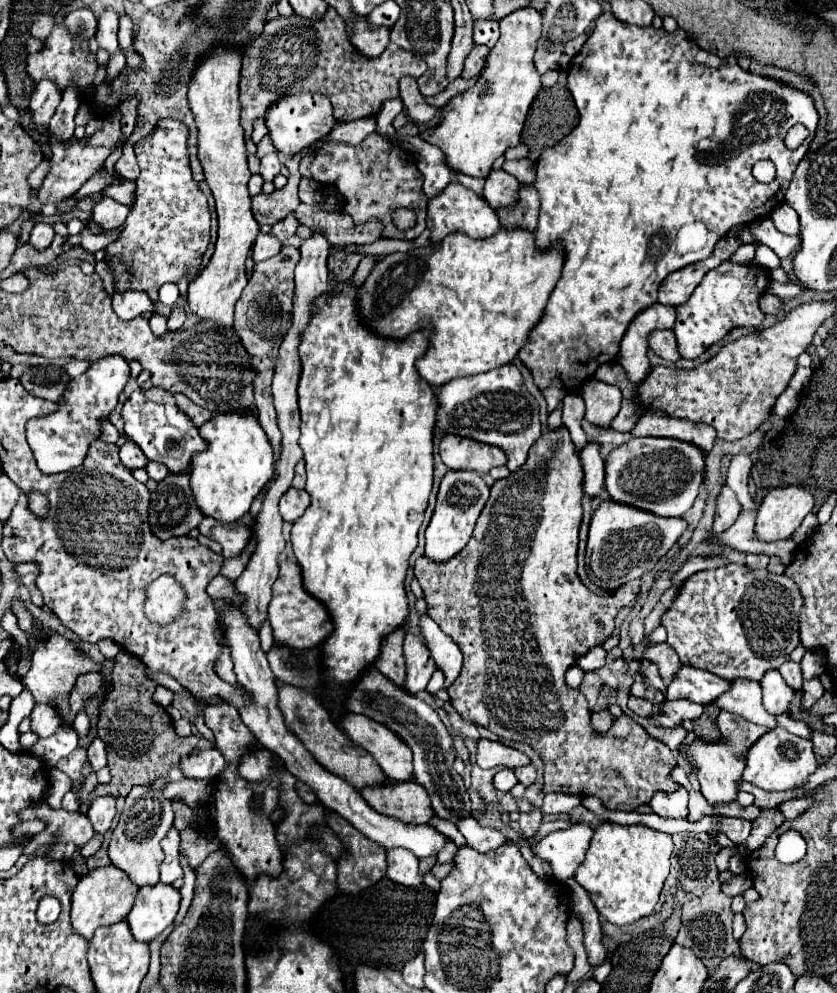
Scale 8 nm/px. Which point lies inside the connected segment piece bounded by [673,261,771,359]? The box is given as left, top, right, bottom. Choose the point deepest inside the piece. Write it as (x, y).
(728, 297)

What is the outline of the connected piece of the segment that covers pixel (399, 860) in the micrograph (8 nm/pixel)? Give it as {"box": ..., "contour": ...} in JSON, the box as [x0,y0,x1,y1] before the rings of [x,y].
{"box":[387,847,423,887],"contour":[[[403,847],[387,849],[387,877],[405,887],[419,887],[423,883],[423,877],[419,875],[419,859]]]}

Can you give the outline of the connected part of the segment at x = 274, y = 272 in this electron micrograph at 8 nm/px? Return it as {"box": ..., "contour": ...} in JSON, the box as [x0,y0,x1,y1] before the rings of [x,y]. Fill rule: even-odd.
{"box":[235,247,299,463],"contour":[[[283,247],[281,253],[275,257],[255,265],[255,271],[249,279],[249,285],[245,287],[241,299],[237,301],[235,307],[235,331],[241,337],[241,343],[253,357],[253,367],[257,371],[255,375],[255,403],[259,411],[259,425],[271,439],[273,451],[275,451],[275,463],[279,461],[279,451],[281,451],[281,435],[277,427],[277,417],[275,417],[275,407],[271,399],[271,379],[275,373],[275,359],[279,353],[279,343],[283,341],[283,335],[287,327],[291,325],[291,299],[295,291],[293,283],[293,269],[295,263],[299,261],[299,253],[295,247]]]}

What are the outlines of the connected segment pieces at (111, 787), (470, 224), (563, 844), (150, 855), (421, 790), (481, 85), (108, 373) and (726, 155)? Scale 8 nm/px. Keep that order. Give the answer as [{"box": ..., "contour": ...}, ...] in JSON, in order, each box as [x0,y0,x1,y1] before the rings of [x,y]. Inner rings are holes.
[{"box":[85,651,197,803],"contour":[[[121,651],[115,657],[111,683],[113,691],[107,695],[99,711],[97,735],[107,745],[107,767],[113,779],[107,785],[97,785],[89,799],[85,799],[89,803],[101,795],[125,797],[135,785],[149,785],[149,781],[159,779],[173,767],[177,767],[179,759],[183,755],[189,755],[197,745],[195,735],[179,737],[167,711],[153,703],[151,695],[155,691],[155,683],[145,677],[145,667],[139,659],[135,659],[135,655],[127,655],[127,651]]]},{"box":[397,183,501,251],"contour":[[[449,183],[441,195],[429,201],[427,207],[427,229],[413,241],[397,243],[397,251],[409,251],[415,247],[425,247],[431,243],[439,243],[439,239],[445,239],[449,233],[465,233],[471,239],[487,239],[499,231],[501,223],[497,219],[497,213],[487,205],[485,199],[477,197],[471,189],[465,189],[461,183]]]},{"box":[533,823,593,881],"contour":[[[575,823],[567,829],[549,833],[533,847],[533,851],[553,867],[553,875],[557,879],[567,881],[583,863],[591,837],[593,829],[589,825]]]},{"box":[109,791,173,887],"contour":[[[161,791],[159,793],[159,799],[155,801],[153,797],[141,797],[137,803],[125,803],[123,807],[123,813],[119,817],[119,823],[117,827],[113,829],[113,835],[111,835],[111,843],[109,843],[109,859],[115,867],[119,867],[121,871],[127,873],[127,877],[137,885],[137,887],[143,887],[143,885],[157,885],[159,883],[159,863],[163,861],[163,849],[161,849],[161,839],[167,835],[167,831],[173,827],[173,809],[171,809],[171,801],[163,799],[161,797]]]},{"box":[359,781,435,825],"contour":[[[393,781],[389,787],[363,787],[359,793],[377,813],[401,819],[407,825],[427,825],[435,815],[425,787],[415,781]]]},{"box":[419,7,541,179],"contour":[[[531,7],[517,9],[499,21],[499,29],[499,43],[491,49],[479,81],[441,109],[441,121],[431,133],[429,129],[419,133],[423,141],[443,151],[451,171],[481,179],[489,175],[497,157],[521,143],[529,105],[541,89],[541,77],[533,65],[533,53],[541,37],[541,13]]]},{"box":[27,355,129,475],"contour":[[[119,355],[103,357],[91,363],[83,375],[71,379],[71,387],[67,387],[67,395],[59,399],[59,409],[55,413],[27,421],[27,443],[33,451],[39,471],[45,475],[65,473],[85,461],[91,441],[101,437],[101,421],[109,419],[109,413],[115,409],[127,381],[129,363]]]},{"box":[517,13,819,393],"contour":[[[603,13],[597,19],[595,29],[589,35],[583,51],[569,65],[567,87],[573,95],[575,107],[581,115],[581,121],[567,137],[563,137],[557,145],[547,147],[539,155],[537,179],[535,179],[535,189],[539,191],[539,201],[541,201],[539,225],[537,225],[537,231],[535,231],[537,249],[545,251],[545,249],[551,249],[551,247],[561,243],[561,249],[565,251],[565,263],[563,263],[561,277],[559,277],[555,289],[551,291],[553,295],[547,301],[543,317],[531,329],[531,335],[529,335],[527,343],[521,347],[517,357],[531,371],[533,381],[541,391],[547,389],[559,373],[559,379],[561,379],[563,387],[567,389],[567,393],[579,393],[583,383],[589,381],[595,375],[599,365],[611,363],[611,361],[617,359],[619,343],[621,343],[631,319],[635,319],[635,315],[639,315],[643,309],[655,305],[659,285],[663,283],[663,279],[669,273],[673,273],[673,271],[677,271],[685,265],[697,263],[701,259],[707,259],[713,253],[715,243],[721,237],[725,237],[731,227],[743,225],[743,223],[749,225],[759,217],[769,217],[773,207],[783,203],[785,191],[787,191],[787,187],[791,183],[791,177],[793,177],[793,171],[799,165],[799,161],[803,159],[803,155],[807,153],[807,147],[815,137],[819,115],[813,107],[811,97],[805,95],[803,91],[797,91],[797,89],[791,89],[791,87],[787,87],[779,81],[771,81],[771,79],[765,79],[765,77],[751,75],[747,71],[743,71],[733,55],[727,57],[727,59],[717,59],[715,55],[701,51],[695,43],[691,43],[687,39],[687,33],[681,31],[681,29],[677,29],[673,35],[669,35],[663,29],[655,31],[653,27],[631,27],[631,25],[619,23],[613,17],[613,13]],[[797,123],[803,123],[809,129],[809,137],[795,151],[789,151],[785,147],[785,135]],[[759,159],[771,159],[775,163],[777,177],[775,177],[773,183],[759,183],[751,175],[751,167]]]}]

